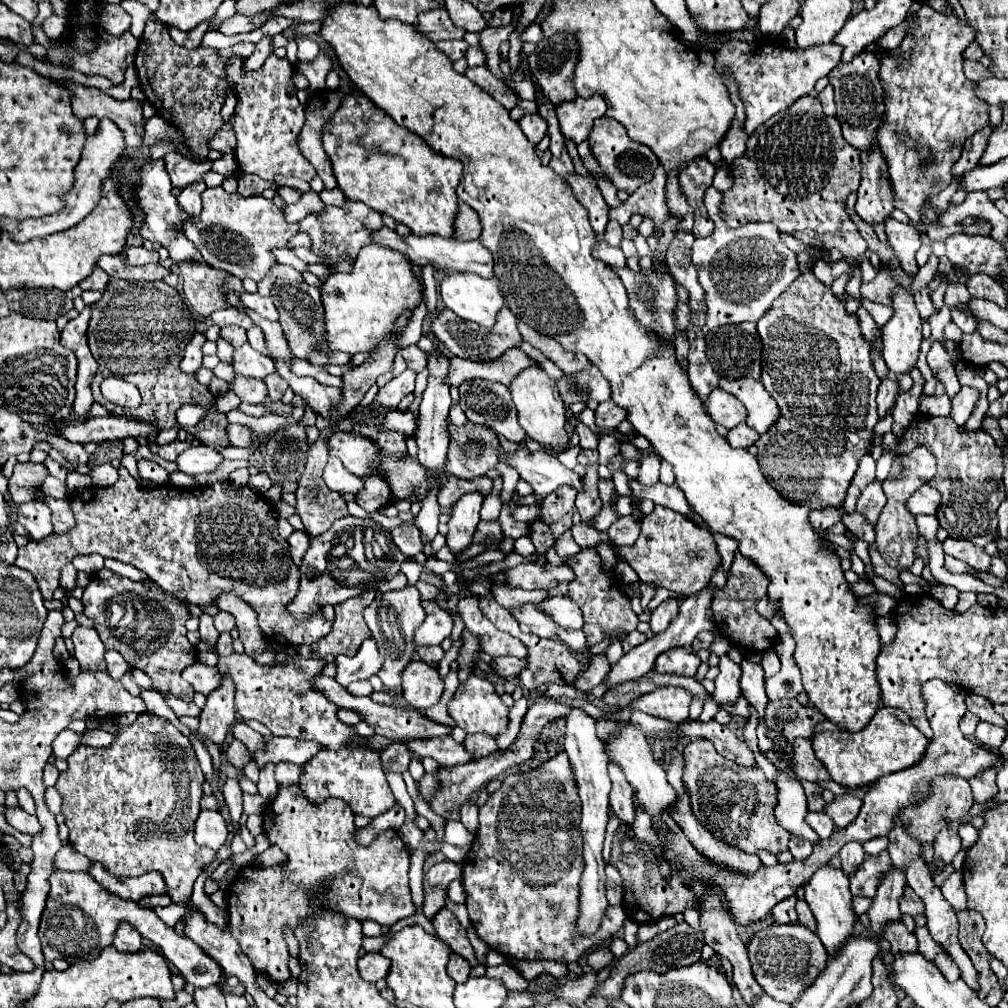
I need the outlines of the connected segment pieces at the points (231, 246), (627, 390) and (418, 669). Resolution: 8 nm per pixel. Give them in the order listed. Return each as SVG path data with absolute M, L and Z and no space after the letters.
M223 187L205 189L203 211L187 227L187 237L201 251L203 259L217 269L223 269L239 279L261 281L277 259L273 257L273 245L287 247L289 239L299 233L299 223L287 223L283 211L261 195L243 197L241 193L227 193Z
M347 1L331 7L321 23L319 37L333 47L341 69L375 105L379 105L379 109L393 117L397 125L423 137L437 153L455 157L463 163L457 195L481 217L483 231L479 241L483 241L483 247L493 255L493 273L507 307L519 321L555 339L565 351L583 353L603 373L613 391L611 399L627 409L627 419L635 431L649 439L653 451L661 459L673 465L675 485L685 493L691 509L705 519L711 531L737 539L741 555L755 561L767 575L767 597L771 603L777 603L777 611L797 643L793 659L801 669L809 701L831 723L841 725L845 731L861 731L881 703L875 675L875 659L881 651L875 607L863 605L851 591L839 555L827 549L825 545L829 541L819 529L813 529L809 521L811 511L805 505L785 501L765 481L757 459L747 449L733 449L729 441L717 433L715 421L705 413L687 375L677 365L673 345L659 343L655 333L645 331L635 321L619 275L607 263L591 255L593 245L597 245L597 235L591 229L587 211L573 195L573 189L551 167L541 163L535 145L523 137L519 123L509 117L503 105L465 75L455 73L453 61L439 51L433 41L427 41L415 25L381 21L373 5L365 7Z
M411 661L403 671L403 697L417 709L427 711L443 695L445 683L439 671L423 661Z

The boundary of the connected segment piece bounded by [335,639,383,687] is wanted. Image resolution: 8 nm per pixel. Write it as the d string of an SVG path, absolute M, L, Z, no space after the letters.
M365 639L359 653L355 657L347 657L347 655L337 655L335 657L335 681L339 681L339 685L347 687L353 681L361 681L361 679L369 679L371 675L375 675L383 665L383 657L379 657L377 645L373 639Z

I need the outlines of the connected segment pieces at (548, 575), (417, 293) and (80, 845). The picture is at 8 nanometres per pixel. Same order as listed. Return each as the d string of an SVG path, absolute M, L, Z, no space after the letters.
M521 563L513 569L507 569L507 581L509 587L521 587L521 589L553 589L563 581L573 581L575 573L571 573L571 567L567 563L553 565L553 563Z
M367 245L359 251L351 273L333 273L321 289L321 299L325 307L325 343L331 351L345 353L367 353L375 349L391 325L407 313L415 311L423 301L423 281L411 271L411 261L399 251Z
M143 713L143 715L137 715L137 721L131 723L131 725L125 725L125 727L119 727L119 731L115 733L115 739L109 747L101 747L101 749L93 749L93 747L87 747L87 745L81 745L79 749L75 749L69 759L67 759L69 767L67 771L63 771L55 783L55 789L61 793L63 797L63 807L61 807L61 813L65 817L65 825L69 827L69 843L75 851L87 855L91 861L99 861L107 873L115 875L115 877L137 877L137 875L143 875L143 873L149 873L149 871L159 871L167 883L167 893L169 897L173 899L173 903L185 903L189 897L191 897L191 891L193 891L193 883L197 879L197 875L203 871L205 865L213 863L215 861L215 851L213 849L203 849L195 843L193 839L193 825L195 825L195 819L201 811L199 807L199 801L203 797L203 783L205 783L205 775L199 767L199 761L195 757L195 751L189 743L189 739L165 717L159 717L159 715L153 715L153 713Z

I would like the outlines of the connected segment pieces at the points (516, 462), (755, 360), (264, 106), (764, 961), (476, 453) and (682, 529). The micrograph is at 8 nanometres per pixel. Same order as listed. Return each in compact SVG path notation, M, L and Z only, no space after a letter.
M521 443L521 449L513 457L507 457L507 461L511 467L517 469L521 479L533 487L533 495L537 497L535 501L537 507L559 485L571 485L577 491L583 489L583 477L579 473L567 469L565 465L561 465L557 457L545 451L537 451L531 455L525 449L525 443Z
M739 323L739 325L723 325L705 335L707 341L707 359L719 377L727 379L743 379L751 377L753 381L761 381L761 339L757 335L755 323Z
M269 55L263 67L251 73L243 73L241 65L243 61L239 57L233 57L227 67L229 89L235 91L239 99L235 107L233 129L237 135L235 157L241 173L253 173L261 179L275 179L277 175L285 175L311 181L317 173L297 147L297 137L299 129L303 127L305 113L303 105L297 99L297 89L291 81L291 75L295 71L293 65L287 59L279 59L275 55Z
M799 923L767 925L749 939L747 949L751 957L751 969L755 969L755 981L759 981L761 989L769 997L775 997L775 1001L783 1003L797 1001L799 993L807 985L811 985L811 981L823 971L827 961L827 951L823 949L819 937Z
M467 421L463 427L451 425L447 465L443 469L443 477L439 477L439 487L451 475L467 481L483 477L497 465L499 447L501 443L497 433L483 425L473 425L471 421Z
M655 507L653 513L641 521L641 535L633 547L613 547L639 575L641 581L665 587L677 595L695 595L707 587L709 579L721 567L721 555L713 533L707 527L699 527L681 513L665 507Z

